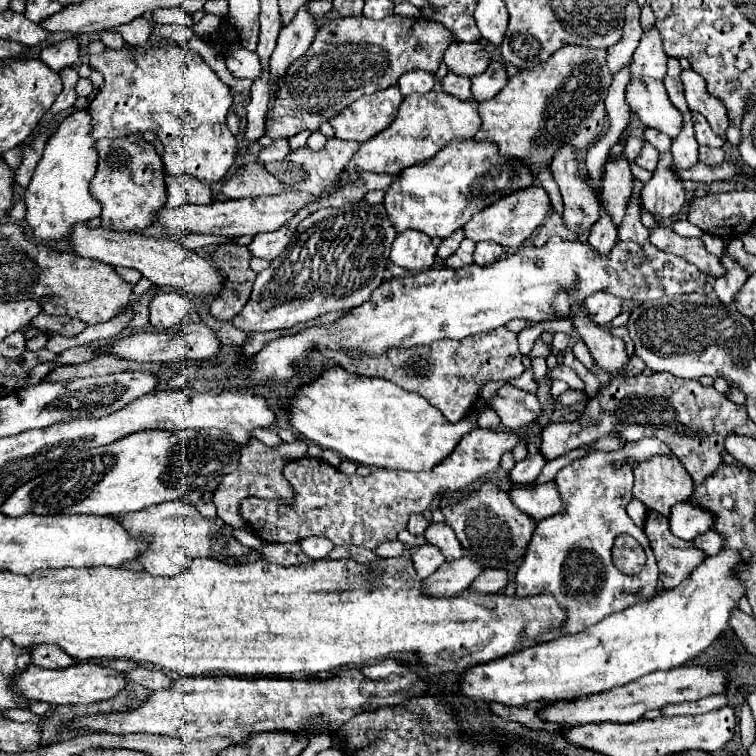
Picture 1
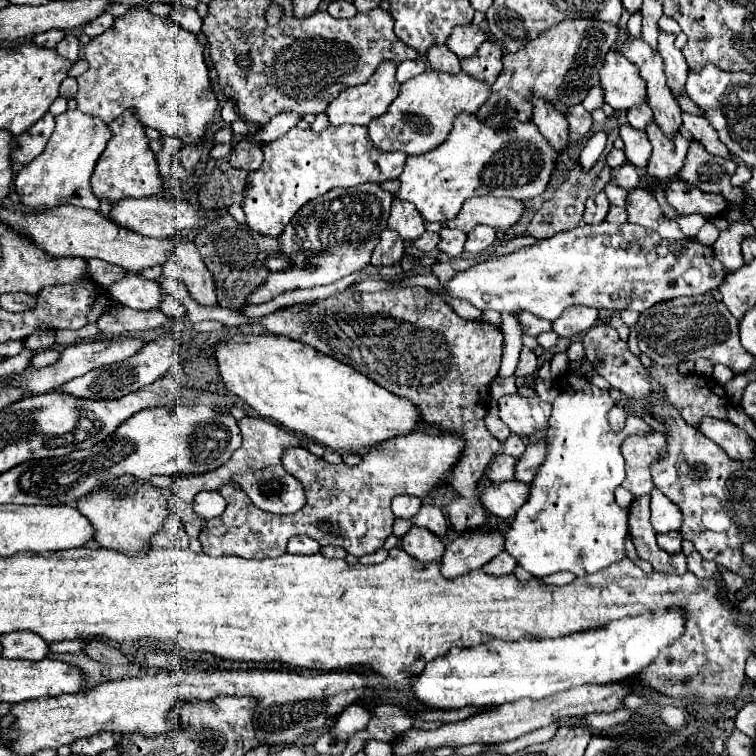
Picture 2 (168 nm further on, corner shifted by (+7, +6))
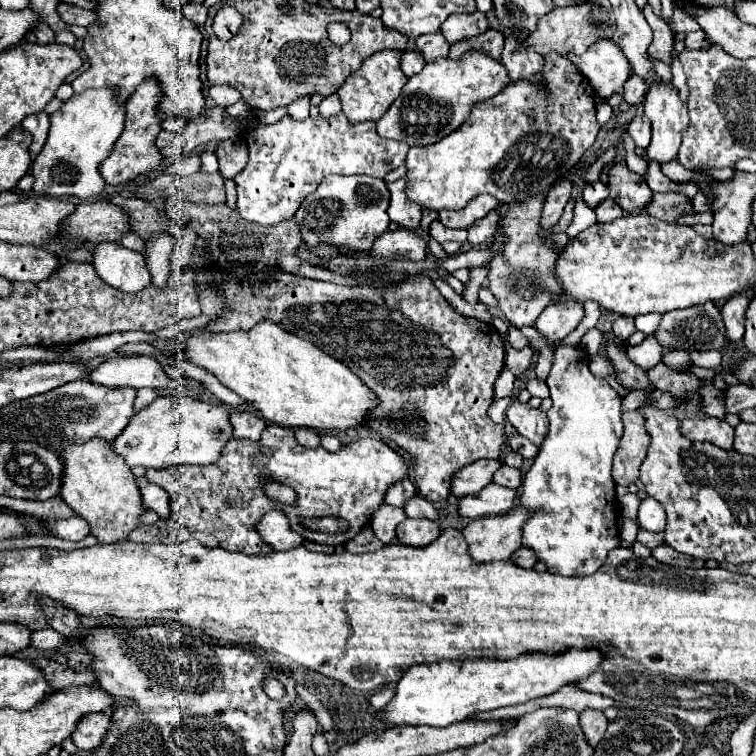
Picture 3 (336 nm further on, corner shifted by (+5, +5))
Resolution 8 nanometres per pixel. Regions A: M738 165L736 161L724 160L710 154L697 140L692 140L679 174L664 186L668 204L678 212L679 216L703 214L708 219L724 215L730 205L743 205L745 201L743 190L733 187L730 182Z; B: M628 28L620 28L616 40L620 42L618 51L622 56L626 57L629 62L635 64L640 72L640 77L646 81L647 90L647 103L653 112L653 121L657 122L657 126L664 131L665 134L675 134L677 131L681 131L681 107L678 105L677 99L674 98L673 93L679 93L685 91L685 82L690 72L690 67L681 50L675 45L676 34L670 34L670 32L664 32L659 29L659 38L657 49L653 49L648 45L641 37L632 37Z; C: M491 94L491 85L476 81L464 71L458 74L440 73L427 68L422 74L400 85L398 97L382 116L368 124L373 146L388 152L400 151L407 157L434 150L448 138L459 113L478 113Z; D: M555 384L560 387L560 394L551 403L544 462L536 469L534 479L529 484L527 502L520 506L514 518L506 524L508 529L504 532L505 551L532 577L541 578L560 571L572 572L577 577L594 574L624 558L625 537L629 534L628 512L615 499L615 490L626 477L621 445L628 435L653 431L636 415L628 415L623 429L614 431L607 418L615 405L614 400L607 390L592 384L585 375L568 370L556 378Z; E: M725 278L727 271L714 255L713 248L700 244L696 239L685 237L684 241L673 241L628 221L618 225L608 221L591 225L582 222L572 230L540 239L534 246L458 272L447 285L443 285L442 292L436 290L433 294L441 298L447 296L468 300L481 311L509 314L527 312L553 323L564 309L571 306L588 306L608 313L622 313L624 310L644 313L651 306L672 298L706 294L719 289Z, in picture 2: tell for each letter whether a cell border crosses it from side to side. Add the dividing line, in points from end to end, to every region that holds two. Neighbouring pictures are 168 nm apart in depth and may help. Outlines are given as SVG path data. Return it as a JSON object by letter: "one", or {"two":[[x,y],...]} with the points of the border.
{"A":{"two":[[676,177],[695,185],[707,193],[719,193],[729,205]]},"B":{"two":[[657,49],[664,62],[667,85],[673,92]]},"C":"one","D":"one","E":"one"}

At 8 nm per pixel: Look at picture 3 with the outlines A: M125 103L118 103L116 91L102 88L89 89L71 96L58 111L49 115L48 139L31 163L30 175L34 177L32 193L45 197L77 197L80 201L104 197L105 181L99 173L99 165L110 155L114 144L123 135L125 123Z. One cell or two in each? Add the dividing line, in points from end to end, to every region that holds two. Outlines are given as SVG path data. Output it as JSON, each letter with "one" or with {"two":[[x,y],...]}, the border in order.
{"A":"one"}

